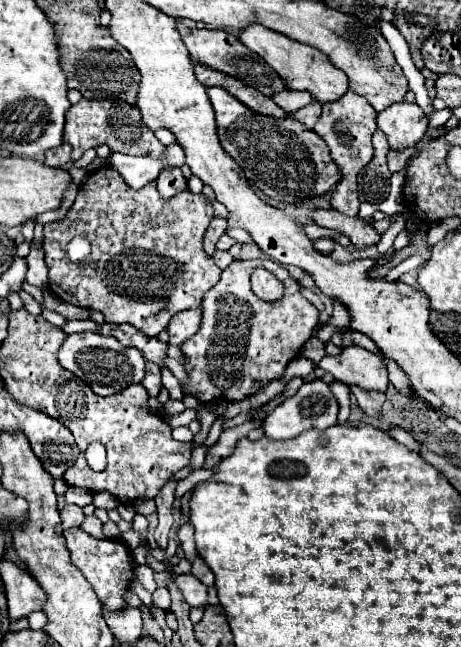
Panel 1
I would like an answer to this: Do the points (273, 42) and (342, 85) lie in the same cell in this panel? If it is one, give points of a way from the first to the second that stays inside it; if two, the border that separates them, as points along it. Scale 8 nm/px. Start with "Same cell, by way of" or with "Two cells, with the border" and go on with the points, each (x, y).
Same cell, by way of (308, 74), (339, 82)

